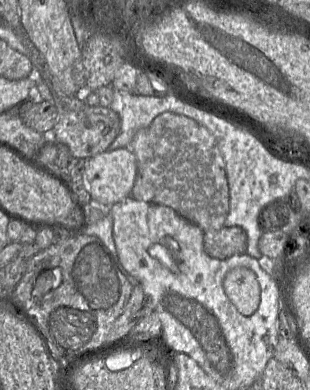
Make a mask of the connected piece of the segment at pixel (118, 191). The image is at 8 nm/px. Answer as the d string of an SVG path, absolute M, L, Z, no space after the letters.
M120 148L97 154L89 159L80 159L84 161L84 181L87 191L91 198L106 206L112 206L131 196L131 191L136 181L138 168L134 153L130 149Z

